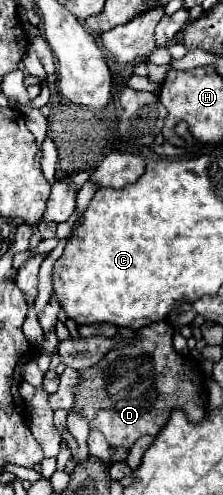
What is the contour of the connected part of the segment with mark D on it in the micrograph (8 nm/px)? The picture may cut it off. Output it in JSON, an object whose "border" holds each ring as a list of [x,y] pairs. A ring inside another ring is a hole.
{"border":[[[156,321],[154,325],[146,325],[138,331],[134,331],[132,341],[126,341],[118,331],[112,337],[114,347],[110,349],[110,353],[106,353],[106,357],[102,357],[102,361],[98,361],[96,365],[80,371],[80,381],[78,381],[76,391],[74,391],[74,407],[70,411],[78,411],[88,421],[92,431],[96,429],[106,437],[110,447],[130,451],[130,447],[142,435],[156,437],[162,431],[162,427],[168,423],[170,413],[176,407],[180,407],[186,413],[190,423],[200,423],[204,419],[204,415],[206,415],[206,393],[204,393],[204,387],[202,387],[202,381],[200,381],[200,371],[196,367],[196,373],[194,373],[188,359],[174,351],[172,333],[174,333],[172,325],[166,323],[166,321]]]}

